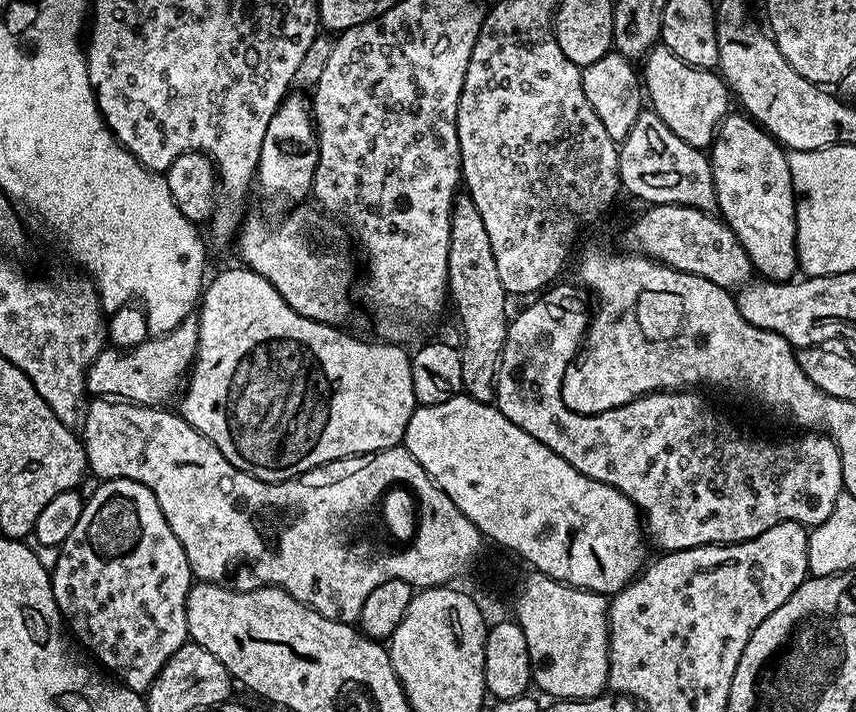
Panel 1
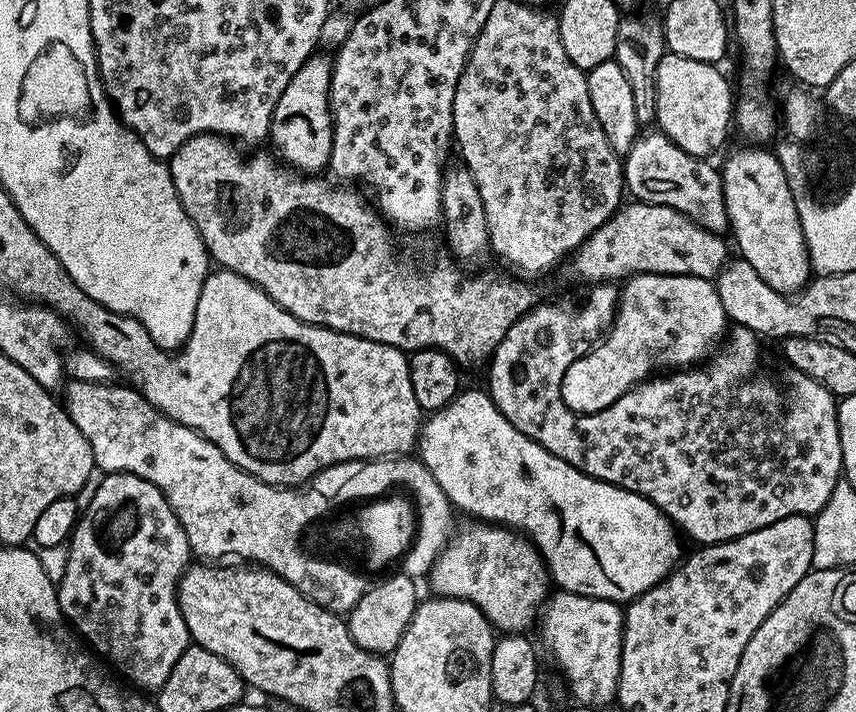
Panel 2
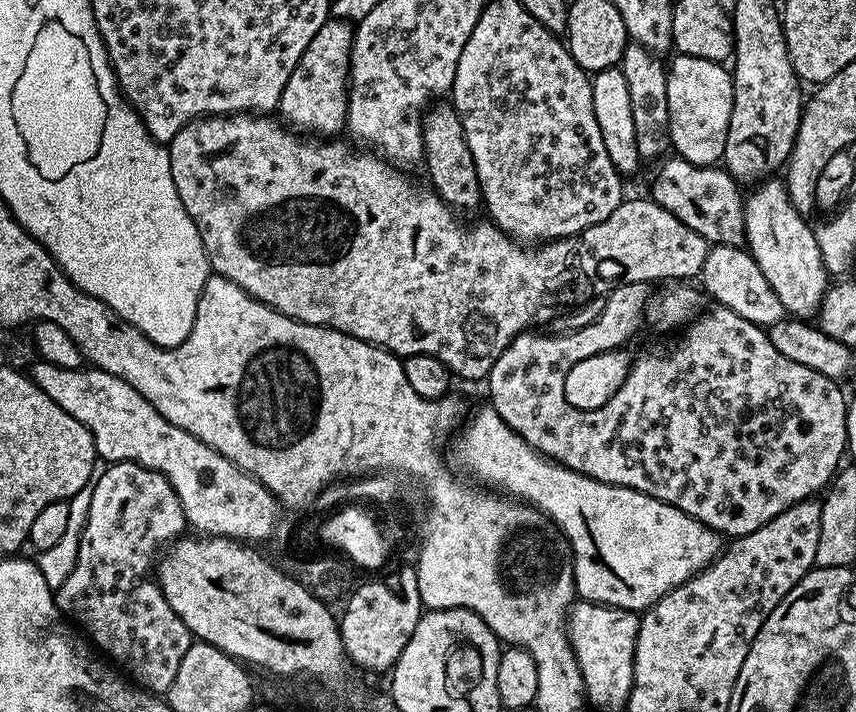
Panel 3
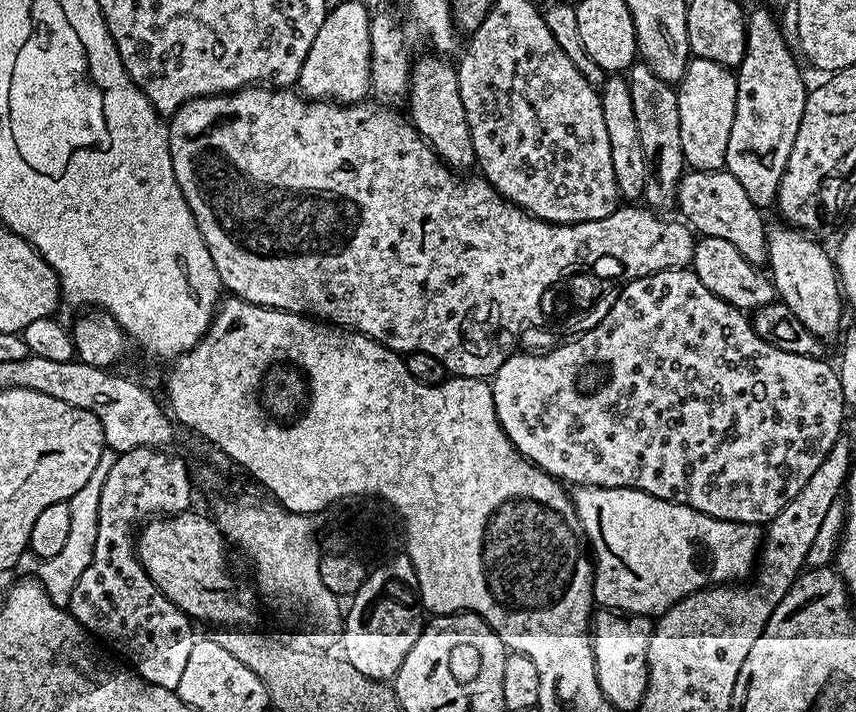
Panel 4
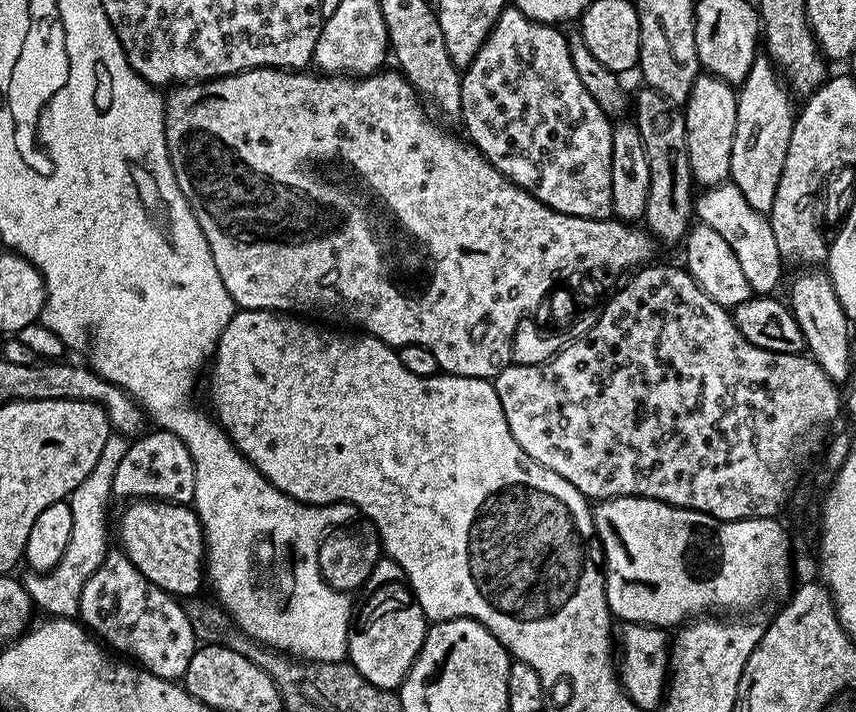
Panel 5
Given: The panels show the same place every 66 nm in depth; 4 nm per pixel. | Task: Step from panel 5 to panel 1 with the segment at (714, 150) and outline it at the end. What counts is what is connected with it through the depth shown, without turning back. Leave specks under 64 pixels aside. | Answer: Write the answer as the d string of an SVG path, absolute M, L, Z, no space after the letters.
M657 46L642 61L642 84L647 99L648 96L652 99L651 111L656 112L682 142L701 150L711 149L716 131L730 112L730 93L723 76L707 68L690 66L670 49Z

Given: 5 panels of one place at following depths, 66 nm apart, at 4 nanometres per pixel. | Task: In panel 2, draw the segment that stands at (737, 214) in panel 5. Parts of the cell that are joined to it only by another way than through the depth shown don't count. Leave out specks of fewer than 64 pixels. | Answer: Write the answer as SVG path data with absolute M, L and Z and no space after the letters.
M664 132L637 135L634 146L623 157L624 183L637 201L670 206L686 214L698 226L721 234L729 231L728 210L724 201L721 173L707 159L686 154Z

